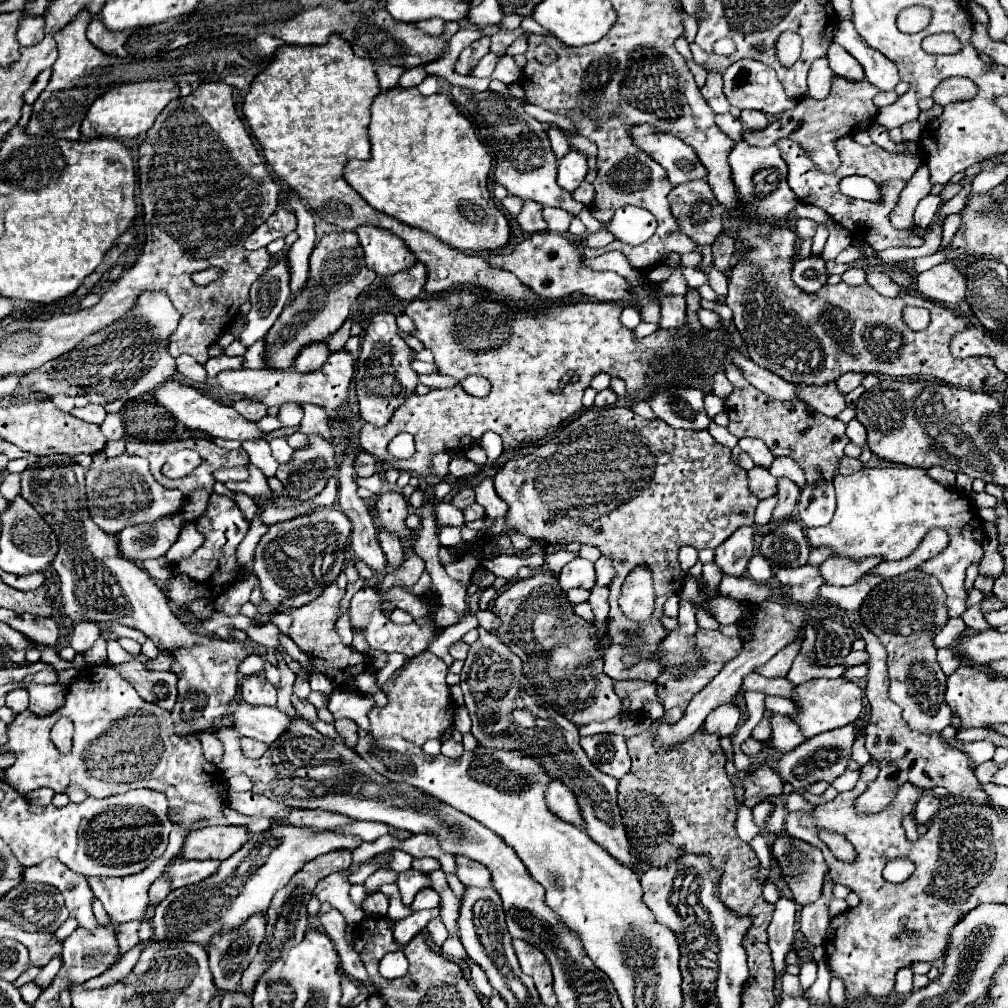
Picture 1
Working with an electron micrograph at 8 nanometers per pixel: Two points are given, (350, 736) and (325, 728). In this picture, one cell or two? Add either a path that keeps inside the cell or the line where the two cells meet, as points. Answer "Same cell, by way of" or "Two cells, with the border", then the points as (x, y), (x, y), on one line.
Two cells, with the border (333, 723), (335, 728), (337, 729), (337, 732), (340, 734), (340, 737), (338, 737), (336, 740)

